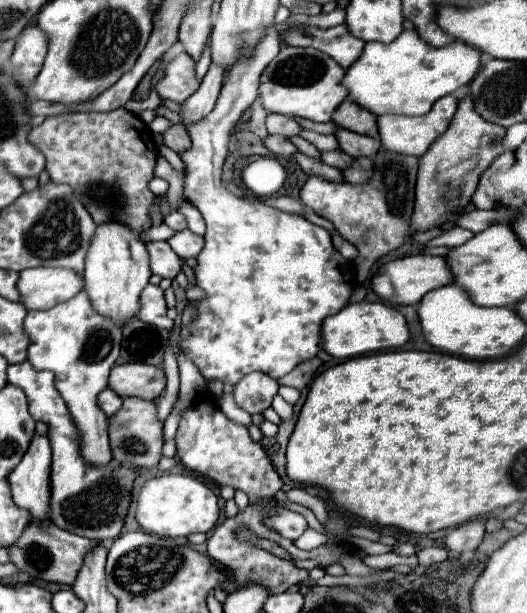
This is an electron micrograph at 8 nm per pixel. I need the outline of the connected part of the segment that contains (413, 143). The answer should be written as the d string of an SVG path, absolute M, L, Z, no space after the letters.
M445 96L433 104L433 108L423 114L423 116L397 116L397 114L383 114L379 116L379 136L385 148L391 152L401 152L401 154L411 154L411 156L423 156L427 148L433 144L437 136L441 136L449 124L453 114L457 112L457 98L455 96Z

